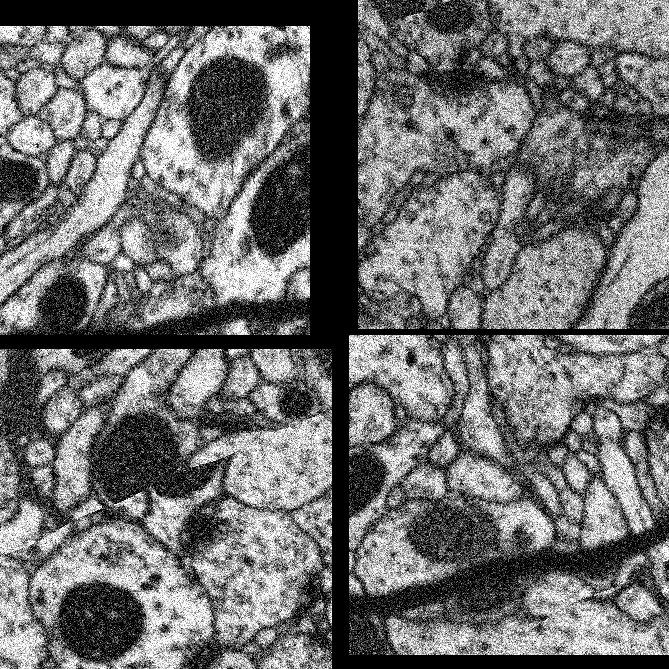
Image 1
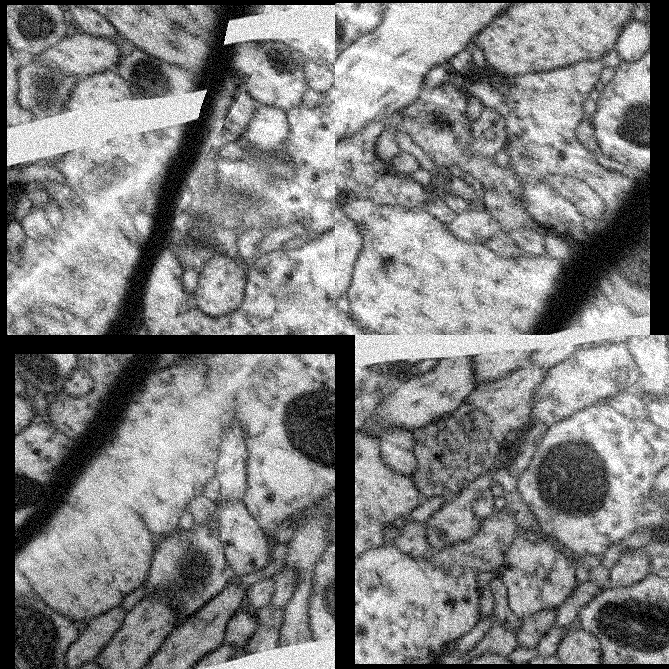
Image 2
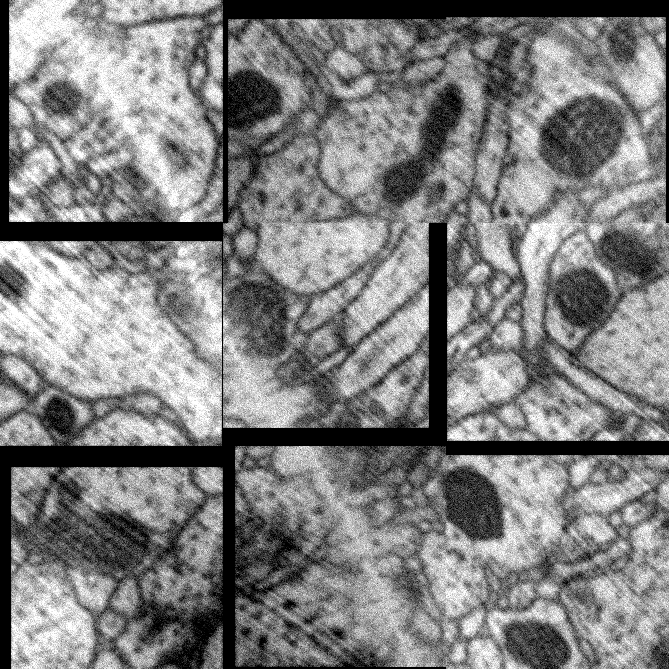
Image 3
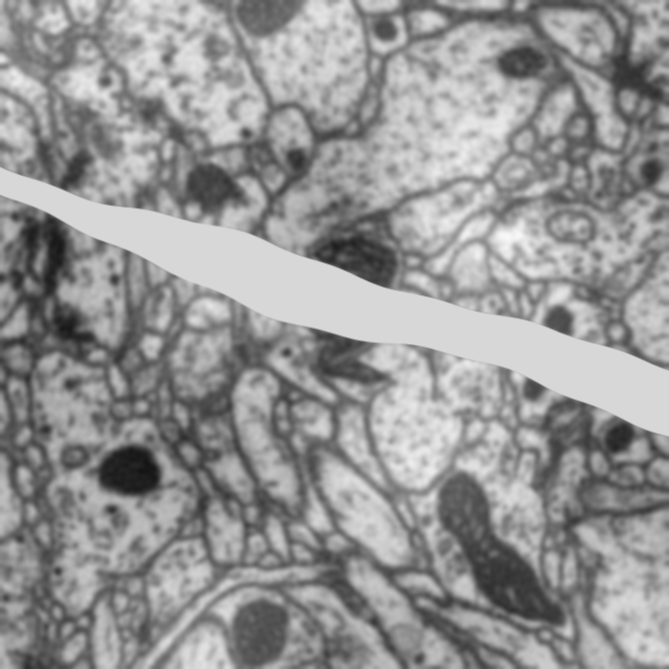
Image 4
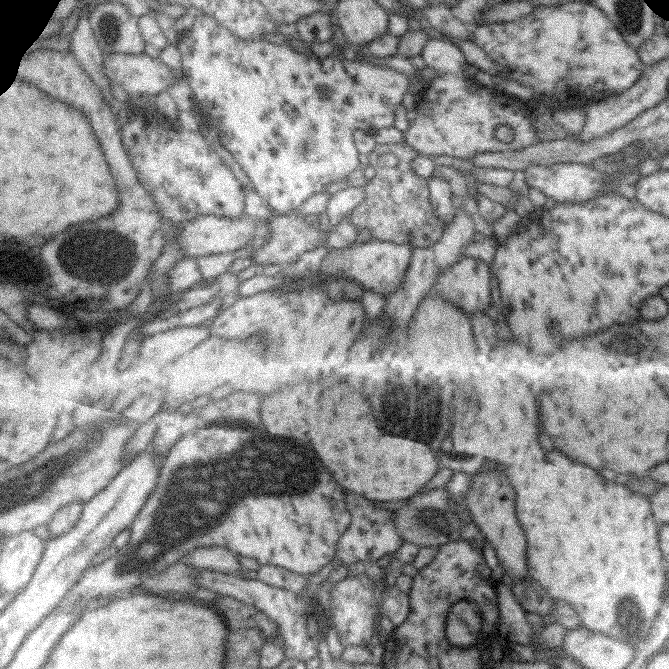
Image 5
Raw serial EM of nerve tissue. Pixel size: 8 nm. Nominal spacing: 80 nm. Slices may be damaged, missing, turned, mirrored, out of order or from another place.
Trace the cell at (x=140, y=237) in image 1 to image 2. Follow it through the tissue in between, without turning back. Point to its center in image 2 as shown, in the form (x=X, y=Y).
(x=456, y=522)

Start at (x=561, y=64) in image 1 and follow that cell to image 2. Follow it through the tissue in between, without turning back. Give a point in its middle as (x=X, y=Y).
(x=473, y=227)

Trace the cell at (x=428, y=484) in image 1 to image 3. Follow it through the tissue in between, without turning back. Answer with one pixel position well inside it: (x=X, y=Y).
(x=125, y=599)

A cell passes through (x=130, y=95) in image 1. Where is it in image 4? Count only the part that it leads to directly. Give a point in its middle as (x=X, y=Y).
(x=1, y=299)

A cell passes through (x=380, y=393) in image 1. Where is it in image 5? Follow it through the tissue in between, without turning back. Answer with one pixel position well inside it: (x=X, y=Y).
(x=668, y=193)

